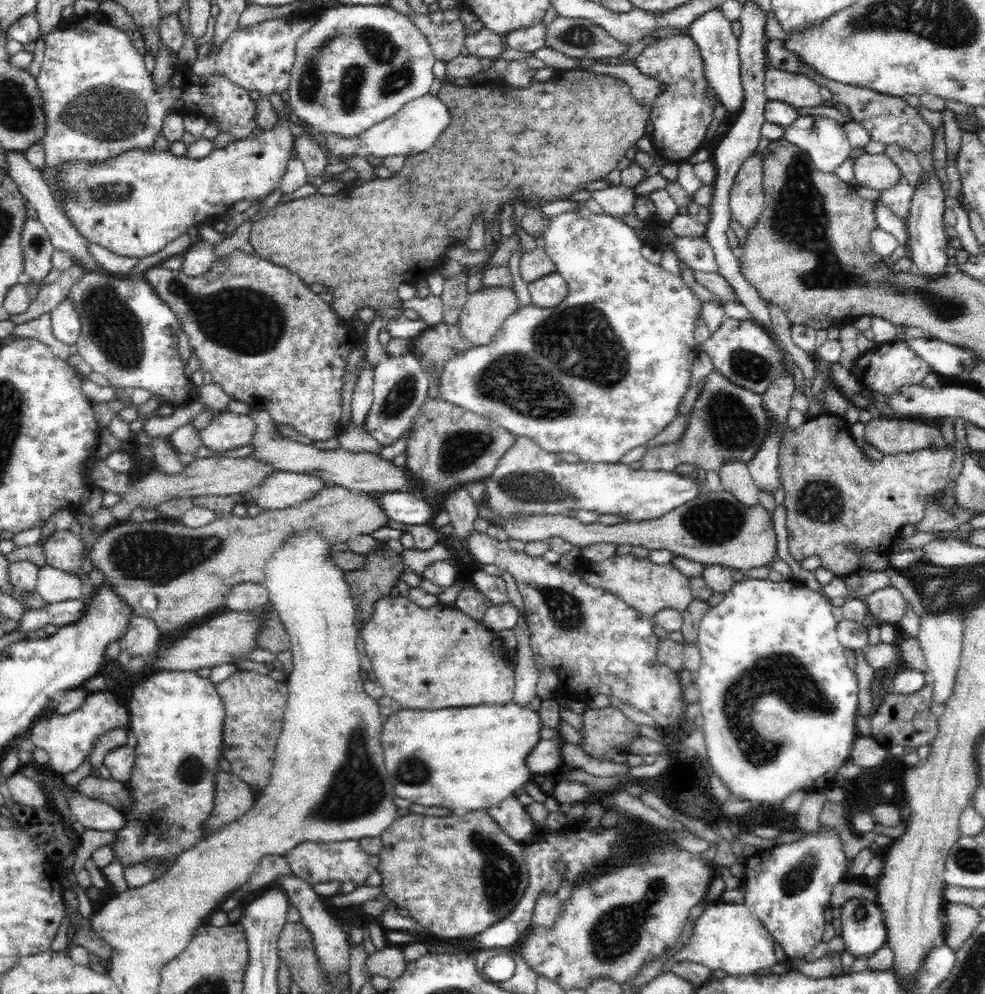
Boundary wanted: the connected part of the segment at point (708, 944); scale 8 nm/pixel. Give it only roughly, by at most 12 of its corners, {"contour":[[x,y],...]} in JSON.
{"contour":[[718,901],[662,971],[690,961],[727,975],[779,968],[745,904]]}

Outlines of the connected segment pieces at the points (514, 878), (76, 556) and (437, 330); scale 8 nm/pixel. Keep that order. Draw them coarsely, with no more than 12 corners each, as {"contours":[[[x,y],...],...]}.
{"contours":[[[484,809],[404,815],[383,897],[438,938],[480,934],[529,883]],[[58,531],[43,545],[45,565],[83,572],[79,535]],[[444,320],[410,338],[409,353],[428,380],[470,349],[460,324]]]}

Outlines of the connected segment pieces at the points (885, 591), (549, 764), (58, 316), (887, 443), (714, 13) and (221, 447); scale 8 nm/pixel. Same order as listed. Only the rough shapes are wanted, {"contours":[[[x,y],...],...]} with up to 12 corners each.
{"contours":[[[888,585],[865,599],[878,624],[896,624],[907,602]],[[560,735],[539,739],[527,756],[532,778],[553,774],[564,764]],[[69,296],[51,311],[54,337],[77,345],[82,324]],[[889,416],[864,442],[885,455],[951,448],[937,426]],[[720,8],[688,27],[708,87],[730,114],[744,100],[738,41]],[[219,414],[198,436],[212,452],[246,446],[249,415]]]}

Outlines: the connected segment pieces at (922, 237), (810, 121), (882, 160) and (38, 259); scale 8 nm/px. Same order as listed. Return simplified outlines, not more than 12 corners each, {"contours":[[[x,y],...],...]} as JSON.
{"contours":[[[932,174],[913,189],[908,256],[932,281],[948,270],[948,203]],[[798,115],[782,138],[805,150],[823,175],[851,150],[843,125]],[[884,153],[852,161],[858,184],[886,190],[900,169]],[[27,217],[20,242],[24,277],[40,287],[54,247],[38,219]]]}

